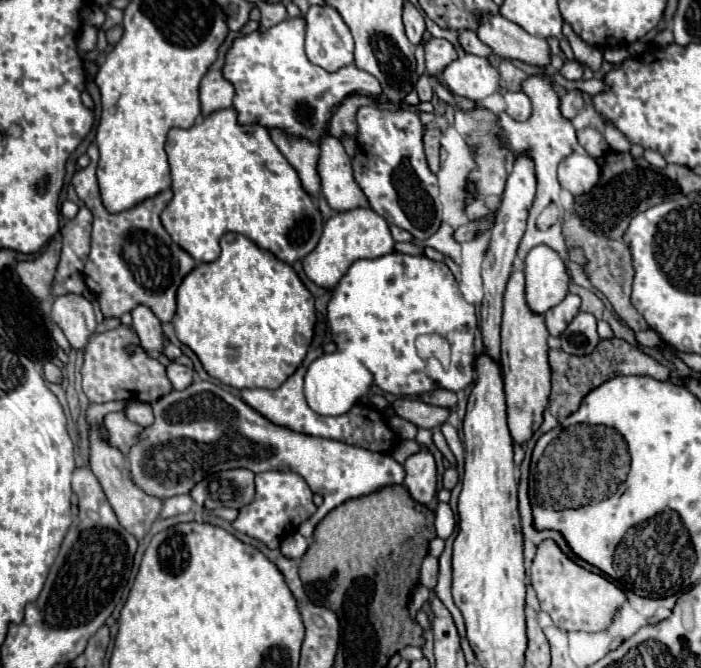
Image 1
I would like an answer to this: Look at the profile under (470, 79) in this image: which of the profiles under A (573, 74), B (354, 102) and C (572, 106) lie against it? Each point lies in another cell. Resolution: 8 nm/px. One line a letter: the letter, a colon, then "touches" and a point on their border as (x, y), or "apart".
A: apart
B: apart
C: apart

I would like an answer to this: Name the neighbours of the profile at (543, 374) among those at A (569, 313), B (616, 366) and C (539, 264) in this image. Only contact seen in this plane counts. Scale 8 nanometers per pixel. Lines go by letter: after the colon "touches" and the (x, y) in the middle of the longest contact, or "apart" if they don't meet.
A: touches (545, 325)
B: touches (550, 377)
C: touches (525, 297)

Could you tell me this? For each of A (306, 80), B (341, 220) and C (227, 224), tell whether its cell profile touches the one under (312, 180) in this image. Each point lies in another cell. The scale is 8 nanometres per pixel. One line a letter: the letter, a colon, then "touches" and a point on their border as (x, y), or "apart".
A: touches (294, 136)
B: apart
C: touches (290, 165)

